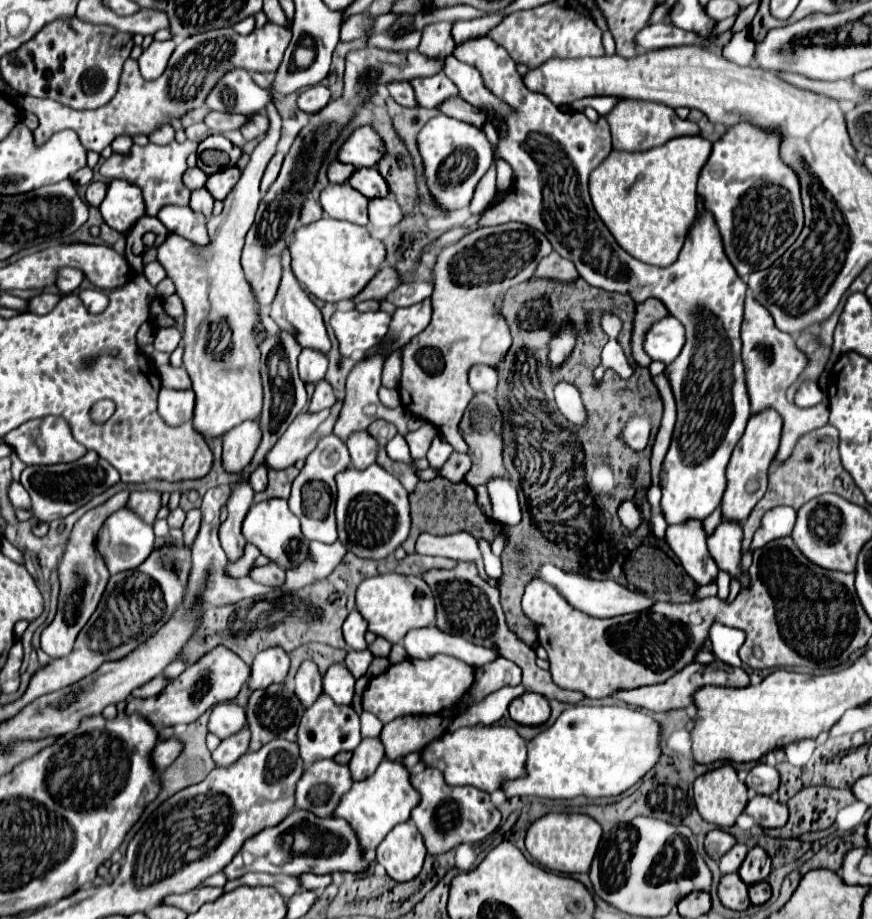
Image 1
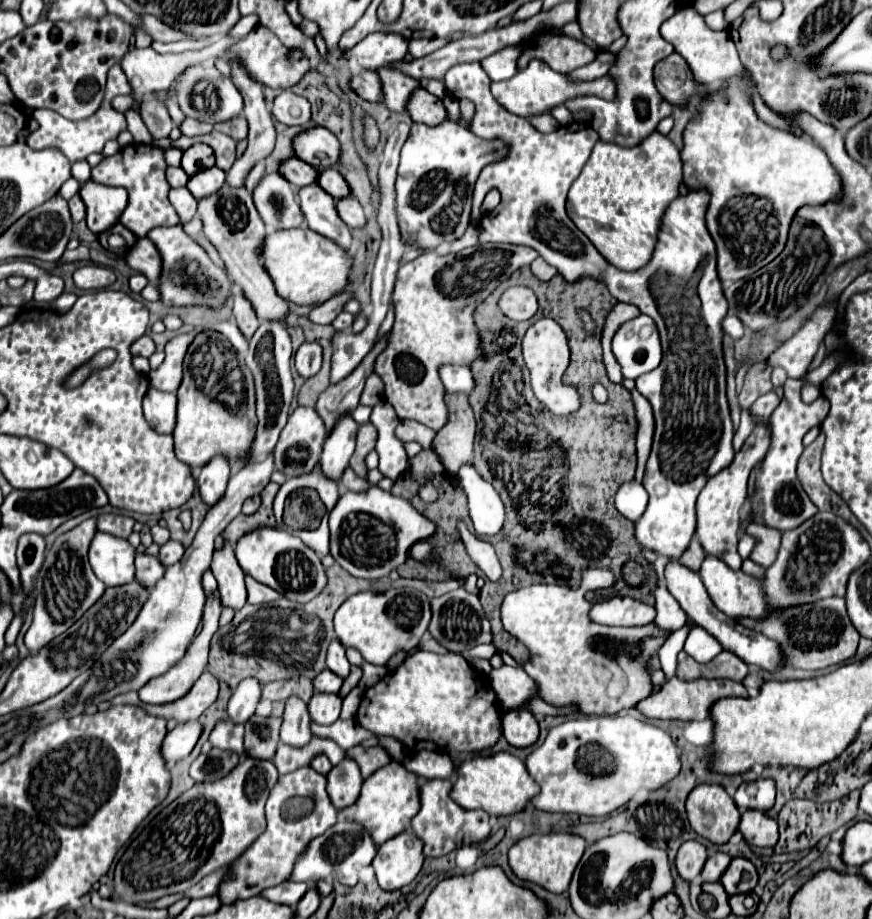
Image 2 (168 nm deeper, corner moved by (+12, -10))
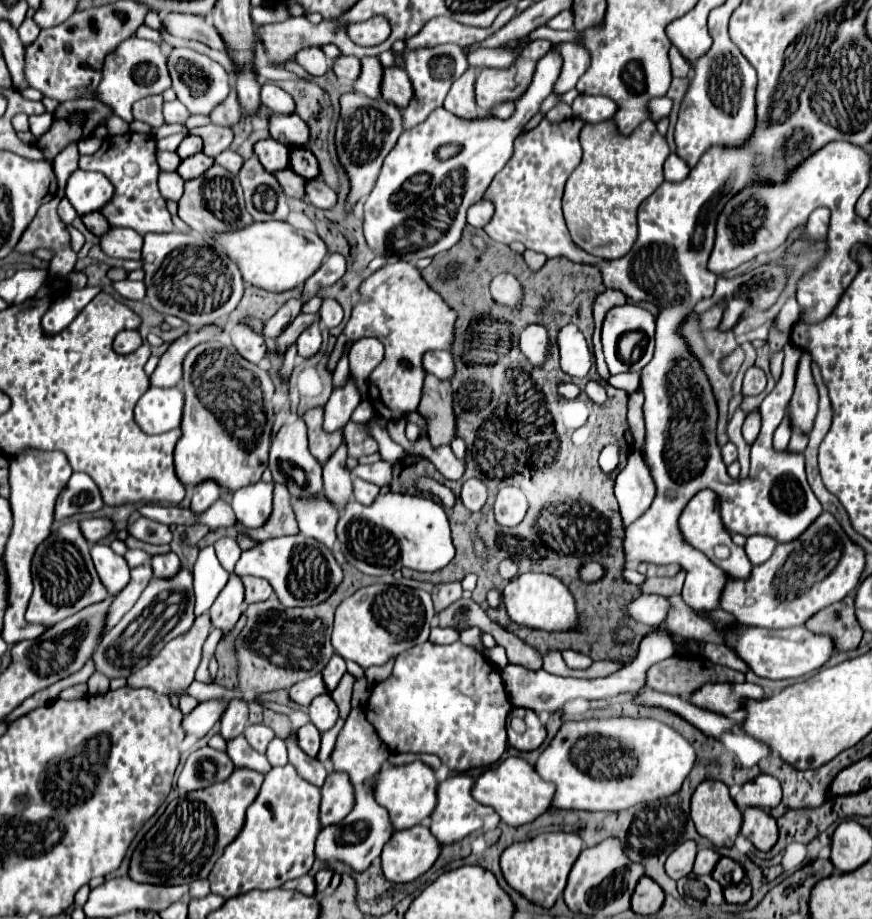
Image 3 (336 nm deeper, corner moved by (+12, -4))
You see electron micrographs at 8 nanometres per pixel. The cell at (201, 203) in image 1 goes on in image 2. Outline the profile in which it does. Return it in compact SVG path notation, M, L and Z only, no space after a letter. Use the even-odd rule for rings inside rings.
M184 187L184 189L170 189L170 203L174 205L178 217L182 223L188 223L196 211L198 211L198 201L192 197L192 193Z

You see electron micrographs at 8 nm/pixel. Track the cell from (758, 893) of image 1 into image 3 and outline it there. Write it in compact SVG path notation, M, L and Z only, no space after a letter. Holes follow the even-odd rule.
M742 881L738 885L728 885L724 889L724 899L728 903L746 903L750 899L750 895L752 895L752 887L746 881Z

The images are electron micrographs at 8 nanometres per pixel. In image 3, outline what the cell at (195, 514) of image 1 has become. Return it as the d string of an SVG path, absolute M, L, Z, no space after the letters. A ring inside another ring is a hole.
M170 551L166 555L152 557L152 571L154 571L154 577L158 579L172 579L180 571L178 555Z

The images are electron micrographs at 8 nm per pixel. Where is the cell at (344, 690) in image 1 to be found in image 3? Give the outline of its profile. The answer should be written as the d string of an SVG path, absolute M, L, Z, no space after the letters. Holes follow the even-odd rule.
M328 693L316 697L310 703L310 721L316 725L316 729L320 733L328 731L334 727L334 723L338 721L338 707L332 701L332 697Z

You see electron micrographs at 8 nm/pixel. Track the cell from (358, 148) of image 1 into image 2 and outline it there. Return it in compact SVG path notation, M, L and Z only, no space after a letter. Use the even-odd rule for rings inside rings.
M324 127L300 133L294 139L294 151L298 159L320 171L334 167L340 161L340 141L332 131Z

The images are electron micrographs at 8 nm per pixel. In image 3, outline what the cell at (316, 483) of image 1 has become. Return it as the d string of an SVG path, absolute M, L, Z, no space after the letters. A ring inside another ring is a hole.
M312 497L308 501L294 501L296 519L300 525L300 533L332 547L336 541L336 523L338 511L330 507L330 503L322 497Z

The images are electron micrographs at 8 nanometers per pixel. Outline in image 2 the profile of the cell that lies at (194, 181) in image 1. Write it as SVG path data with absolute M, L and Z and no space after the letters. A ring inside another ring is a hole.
M168 167L168 173L166 173L166 179L170 183L170 187L186 187L188 183L188 175L184 173L184 169L180 167Z

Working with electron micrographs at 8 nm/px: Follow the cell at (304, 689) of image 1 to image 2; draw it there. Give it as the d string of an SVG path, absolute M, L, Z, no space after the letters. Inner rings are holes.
M292 695L286 699L286 709L284 709L284 723L282 723L282 731L280 731L280 739L288 745L306 745L310 733L310 723L312 717L306 709L306 703Z

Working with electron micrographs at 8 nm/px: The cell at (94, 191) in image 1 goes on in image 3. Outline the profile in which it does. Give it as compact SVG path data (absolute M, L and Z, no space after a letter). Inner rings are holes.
M60 199L60 203L58 203L58 215L60 215L60 221L64 221L64 223L68 223L68 225L78 217L78 213L72 211L68 199Z

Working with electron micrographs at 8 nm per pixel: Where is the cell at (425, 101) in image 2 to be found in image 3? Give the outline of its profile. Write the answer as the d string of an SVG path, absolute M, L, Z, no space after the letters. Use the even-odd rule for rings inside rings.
M396 65L384 67L380 95L382 95L382 99L396 103L400 109L406 107L410 97L412 97L412 83L408 83L406 71L396 67Z

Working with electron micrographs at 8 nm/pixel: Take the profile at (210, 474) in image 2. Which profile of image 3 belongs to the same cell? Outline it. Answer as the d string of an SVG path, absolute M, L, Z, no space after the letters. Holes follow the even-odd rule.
M202 483L200 487L192 489L192 503L190 503L190 511L194 515L204 513L216 499L220 497L220 487L216 487L216 483Z

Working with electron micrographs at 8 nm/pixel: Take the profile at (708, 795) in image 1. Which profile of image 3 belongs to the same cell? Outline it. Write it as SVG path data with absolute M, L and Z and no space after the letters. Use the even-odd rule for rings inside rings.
M702 781L692 795L692 821L696 831L716 847L732 847L740 833L742 813L720 781Z

